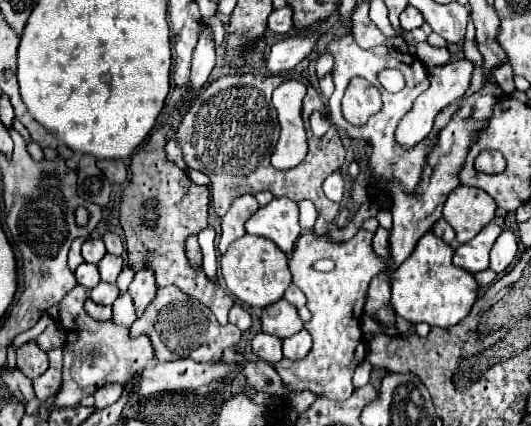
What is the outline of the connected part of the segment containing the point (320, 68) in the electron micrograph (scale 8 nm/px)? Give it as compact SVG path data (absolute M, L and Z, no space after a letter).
M320 55L316 61L316 77L322 79L326 73L330 73L332 67L332 57L330 55Z

